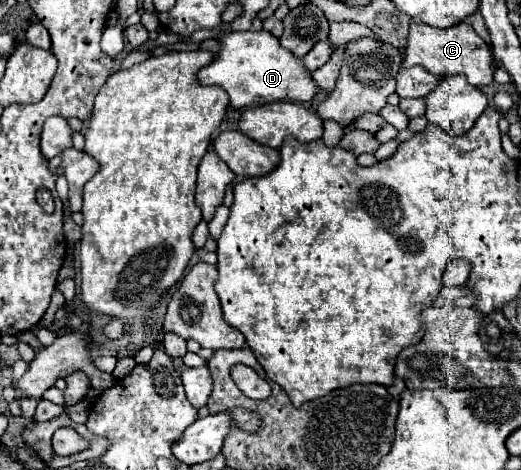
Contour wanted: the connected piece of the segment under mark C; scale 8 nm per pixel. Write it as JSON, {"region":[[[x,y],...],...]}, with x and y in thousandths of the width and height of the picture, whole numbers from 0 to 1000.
{"region":[[[791,47],[783,68],[783,98],[775,106],[775,140],[814,140],[833,162],[864,162],[891,157],[898,179],[933,183],[944,174],[944,115],[929,85],[910,68],[910,60],[894,47],[883,47],[868,60],[825,60],[810,47]]]}

